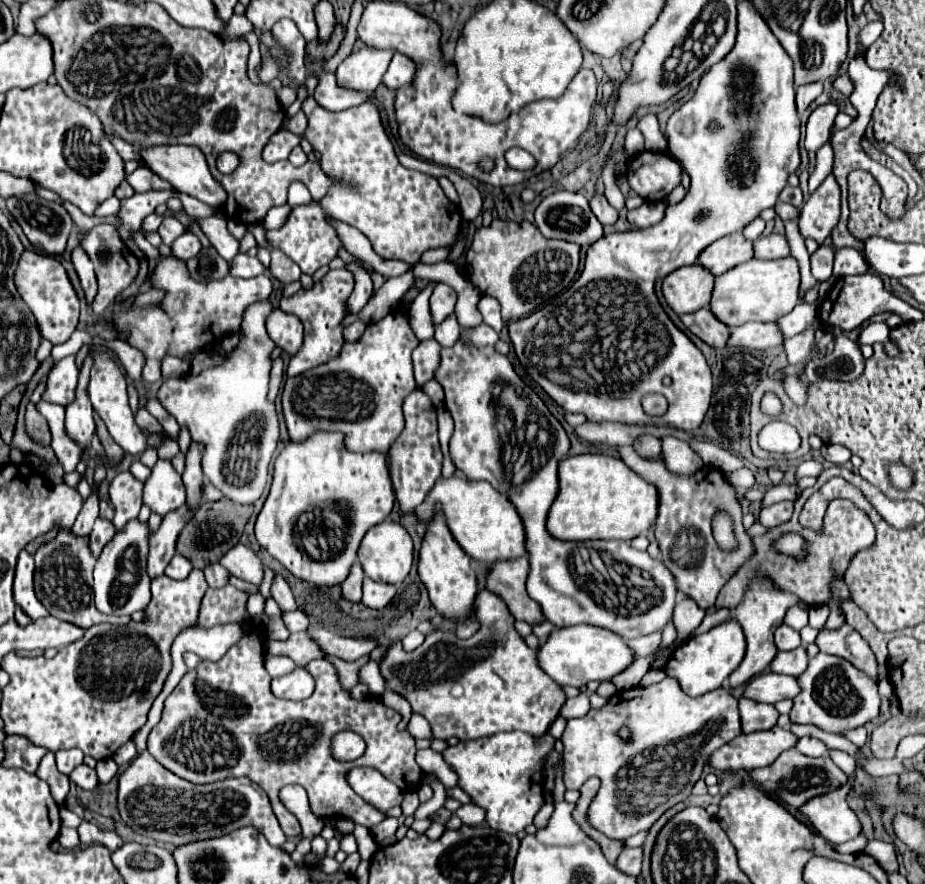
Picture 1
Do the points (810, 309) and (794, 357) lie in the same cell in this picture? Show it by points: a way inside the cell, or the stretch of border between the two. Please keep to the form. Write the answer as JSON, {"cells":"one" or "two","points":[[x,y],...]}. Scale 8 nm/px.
{"cells":"two","points":[[784,339],[789,339],[791,336],[796,336],[797,334],[800,334],[801,332],[808,330],[810,327],[812,327],[813,324],[819,322]]}

